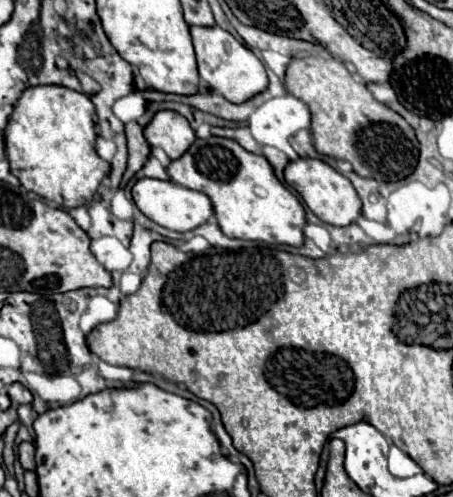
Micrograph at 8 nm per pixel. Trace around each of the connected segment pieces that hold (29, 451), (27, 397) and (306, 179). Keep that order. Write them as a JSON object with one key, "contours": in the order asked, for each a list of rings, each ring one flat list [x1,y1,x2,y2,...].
{"contours":[[[31,442,19,446,19,462,23,470,35,470,35,446]],[[17,382,9,386,7,394,9,394,9,398,13,400,13,404,31,404,31,402,33,402,33,394,31,394,25,386,21,386,21,384,17,384]],[[299,158,295,162,289,162,289,166,285,168,285,180,295,192,301,194,301,198,305,200,309,210,325,224,349,226,349,224,357,222,357,218,361,216,361,200,359,200,353,184,343,174,339,174,335,168,331,168,329,164,325,164,321,160]]]}

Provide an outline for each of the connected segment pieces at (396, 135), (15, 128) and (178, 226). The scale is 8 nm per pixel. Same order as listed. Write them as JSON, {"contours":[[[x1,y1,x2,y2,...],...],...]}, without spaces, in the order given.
{"contours":[[[297,58,289,64,285,88,311,110,313,146,319,154,347,160,363,178,397,182,407,178,419,158,419,142,413,128,391,108,377,102,367,86,353,78,343,62,335,58]],[[33,86,13,106,5,132,7,160,19,182,41,198,77,208,93,202,111,166,95,150,95,104,89,96,65,86]],[[143,178,133,186,133,200,137,208,153,222,177,230,177,232,189,232,195,230,197,226,205,224,213,216,213,204,203,192,195,192,189,188,183,188,175,182,165,182,165,180,155,180,155,178]]]}

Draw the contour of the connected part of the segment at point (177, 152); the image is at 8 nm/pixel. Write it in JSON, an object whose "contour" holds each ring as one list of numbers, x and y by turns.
{"contour":[[161,110,145,128,145,138,151,146,161,148,171,160,177,160,189,150,197,136,187,118,183,118,179,112]]}

